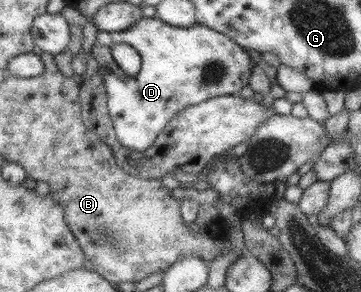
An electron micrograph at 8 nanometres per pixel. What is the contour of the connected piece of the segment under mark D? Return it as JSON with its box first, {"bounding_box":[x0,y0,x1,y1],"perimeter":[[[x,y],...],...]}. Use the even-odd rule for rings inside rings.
{"bounding_box":[91,17,253,150],"perimeter":[[[156,17],[140,18],[132,27],[124,31],[97,30],[95,41],[91,47],[91,55],[97,64],[105,70],[104,81],[107,96],[107,111],[117,141],[127,149],[144,150],[156,140],[166,123],[184,107],[201,103],[206,99],[220,95],[236,95],[247,85],[249,73],[253,66],[248,53],[228,36],[214,31],[204,25],[194,24],[192,27],[174,27]],[[117,43],[125,43],[133,47],[140,56],[141,70],[134,76],[125,75],[114,61],[110,47]]]}

